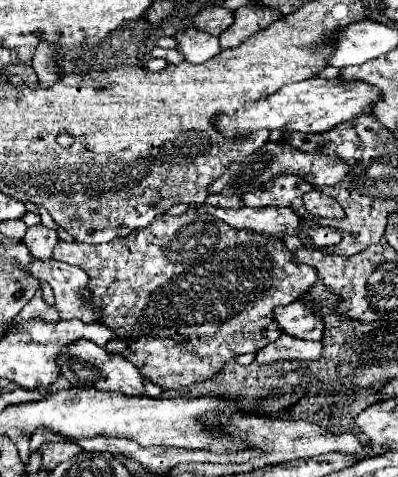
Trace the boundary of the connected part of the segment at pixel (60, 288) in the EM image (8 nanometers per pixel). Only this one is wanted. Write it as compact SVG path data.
M37 259L31 261L33 277L47 281L55 293L55 309L63 319L79 319L83 323L101 323L101 307L93 305L89 291L89 277L81 267L47 261L41 263Z

